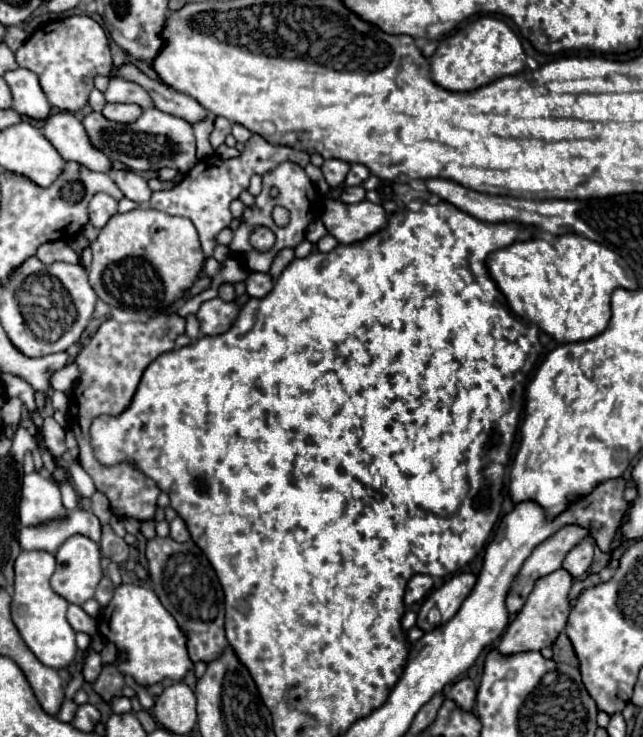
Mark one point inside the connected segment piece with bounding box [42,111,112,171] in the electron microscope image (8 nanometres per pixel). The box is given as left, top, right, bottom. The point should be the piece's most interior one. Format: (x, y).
(63, 130)

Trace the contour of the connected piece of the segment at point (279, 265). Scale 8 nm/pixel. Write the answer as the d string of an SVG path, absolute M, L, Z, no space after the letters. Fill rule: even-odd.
M282 249L278 255L276 255L276 259L272 261L272 267L270 267L270 277L272 279L276 279L280 273L282 273L282 269L290 263L294 259L294 249Z

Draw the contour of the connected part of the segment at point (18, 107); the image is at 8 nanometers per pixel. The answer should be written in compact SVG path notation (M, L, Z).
M18 67L14 71L6 71L4 81L12 91L14 111L28 115L32 119L46 119L50 115L50 105L46 101L46 95L38 85L38 77L30 69Z

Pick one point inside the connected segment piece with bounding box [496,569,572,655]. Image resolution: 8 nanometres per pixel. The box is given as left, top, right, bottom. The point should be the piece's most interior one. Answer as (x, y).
(545, 614)

